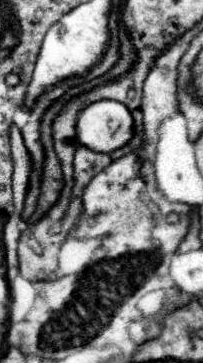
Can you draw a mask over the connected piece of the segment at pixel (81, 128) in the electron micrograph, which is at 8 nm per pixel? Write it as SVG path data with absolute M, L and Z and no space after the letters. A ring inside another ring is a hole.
M98 100L78 112L76 140L94 152L112 152L134 134L130 110L114 100Z

